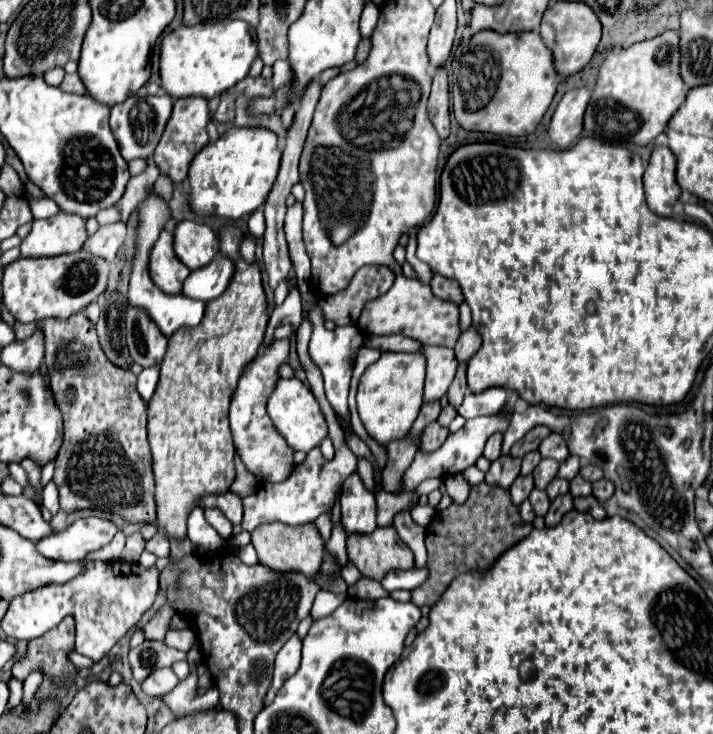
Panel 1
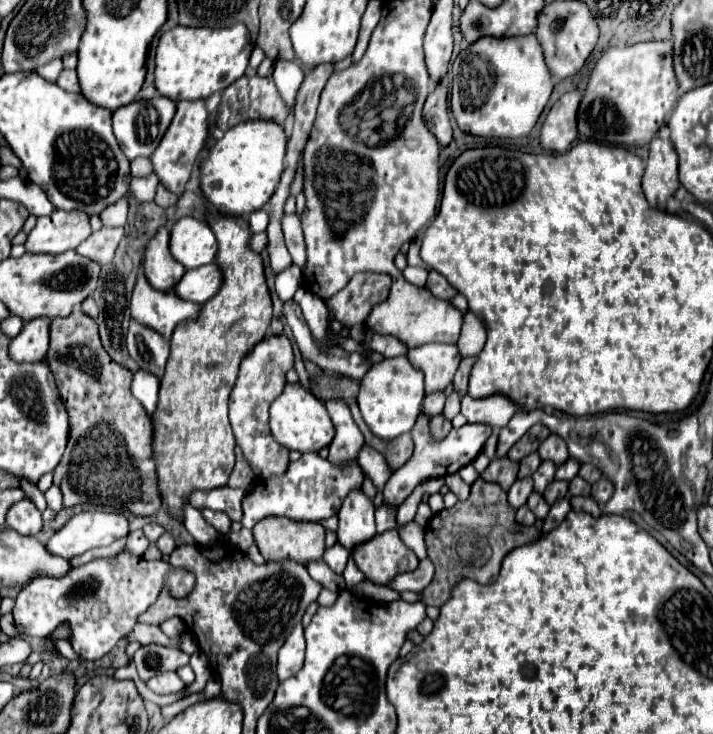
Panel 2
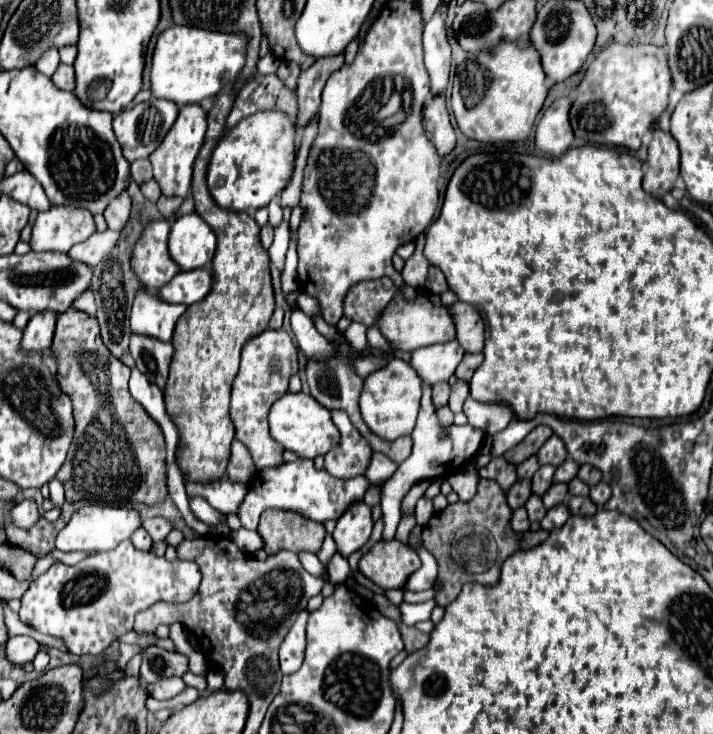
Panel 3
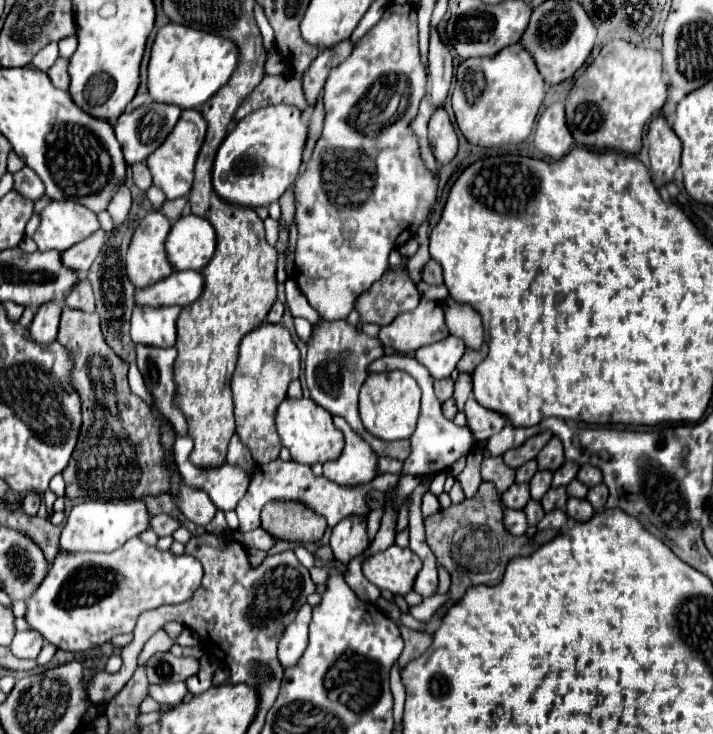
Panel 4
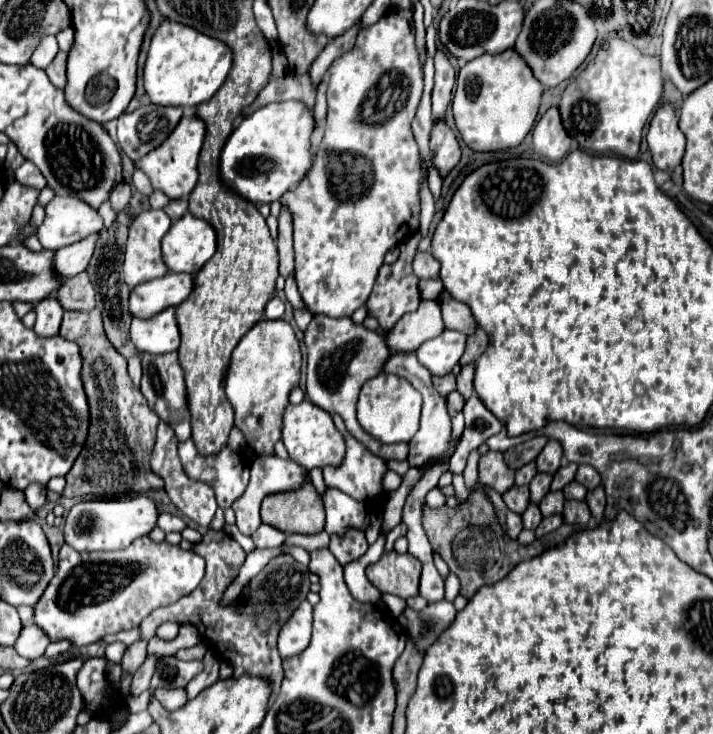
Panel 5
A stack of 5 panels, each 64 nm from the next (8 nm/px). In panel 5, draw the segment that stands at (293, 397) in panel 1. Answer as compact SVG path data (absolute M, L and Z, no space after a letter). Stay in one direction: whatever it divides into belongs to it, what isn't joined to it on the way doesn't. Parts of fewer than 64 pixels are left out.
M304 400L302 404L286 406L284 416L282 416L282 442L284 442L290 458L308 470L312 470L316 466L324 468L328 464L336 466L336 464L340 464L340 460L344 458L344 452L346 452L344 438L336 430L332 416L308 400Z

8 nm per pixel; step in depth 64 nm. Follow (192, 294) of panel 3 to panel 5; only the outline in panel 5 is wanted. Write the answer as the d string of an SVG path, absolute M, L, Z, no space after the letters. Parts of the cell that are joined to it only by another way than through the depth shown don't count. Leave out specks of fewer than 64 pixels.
M172 274L144 282L130 294L130 312L140 318L154 316L164 308L176 308L190 298L194 290L194 276Z

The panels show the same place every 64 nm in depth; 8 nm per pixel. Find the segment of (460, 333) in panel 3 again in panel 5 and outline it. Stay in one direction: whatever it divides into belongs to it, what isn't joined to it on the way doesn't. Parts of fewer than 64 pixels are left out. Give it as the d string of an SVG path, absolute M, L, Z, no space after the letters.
M444 292L440 296L440 308L442 308L442 318L448 330L456 330L462 332L466 336L472 336L478 330L478 322L472 314L472 310L458 300L452 300L452 296L448 296L448 292Z

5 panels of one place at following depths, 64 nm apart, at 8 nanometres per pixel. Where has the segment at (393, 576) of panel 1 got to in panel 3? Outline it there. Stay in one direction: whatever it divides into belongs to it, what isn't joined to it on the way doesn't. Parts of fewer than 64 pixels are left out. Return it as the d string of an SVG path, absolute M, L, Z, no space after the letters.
M422 548L422 566L406 578L404 590L428 590L434 586L436 574L438 574L438 568L436 568L434 556Z

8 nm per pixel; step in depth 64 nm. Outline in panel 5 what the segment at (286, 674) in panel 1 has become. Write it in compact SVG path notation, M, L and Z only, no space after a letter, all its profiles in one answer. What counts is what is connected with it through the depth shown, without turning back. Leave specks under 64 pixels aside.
M310 602L300 604L294 612L292 620L284 624L278 636L278 650L282 660L300 654L310 644L310 628L312 628L312 606Z

